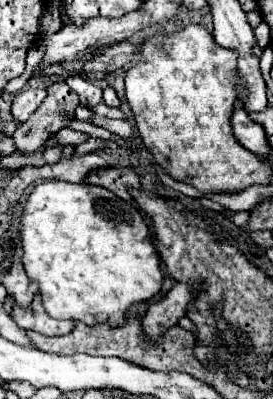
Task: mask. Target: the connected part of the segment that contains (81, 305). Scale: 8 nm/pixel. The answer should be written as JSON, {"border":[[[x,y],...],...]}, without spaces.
{"border":[[[60,180],[40,182],[24,206],[22,248],[24,270],[30,280],[38,282],[44,308],[56,320],[76,320],[88,326],[106,322],[110,328],[118,328],[126,324],[126,314],[136,304],[152,300],[162,290],[164,274],[160,270],[160,256],[152,244],[150,228],[142,212],[100,186]]]}

